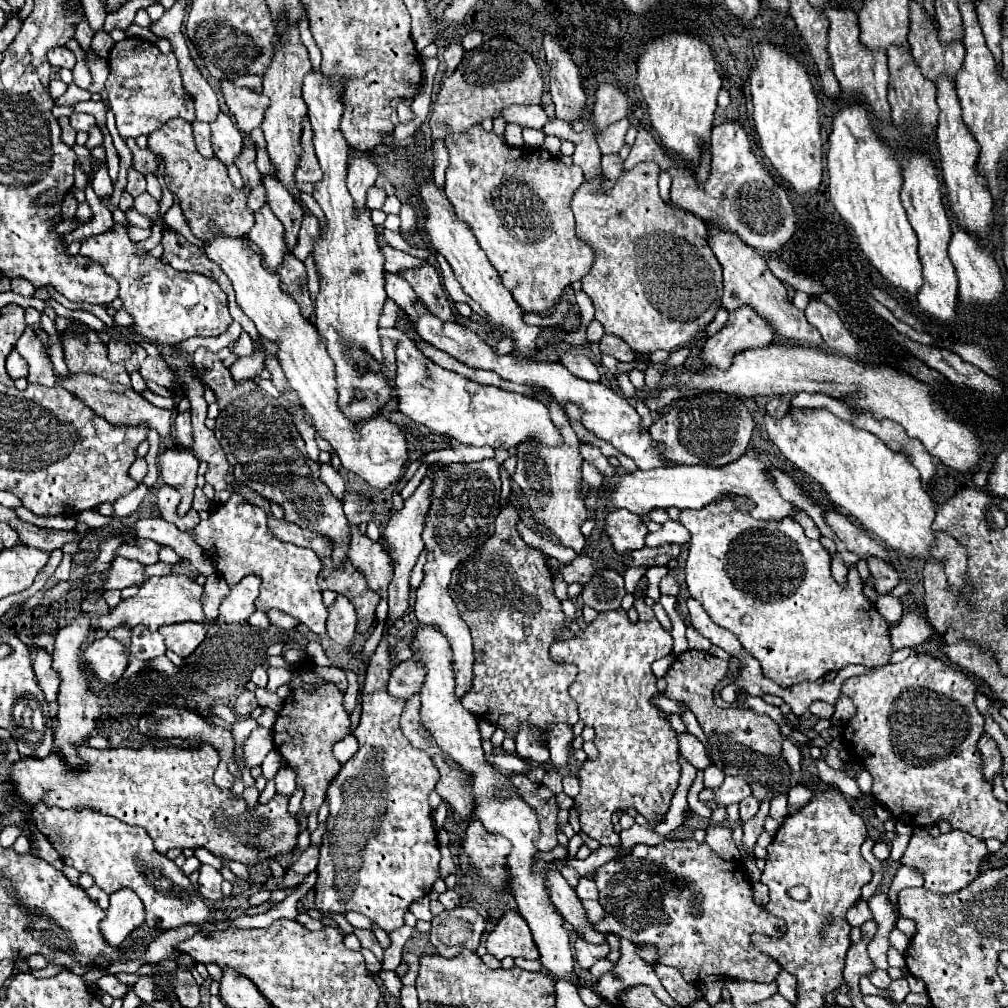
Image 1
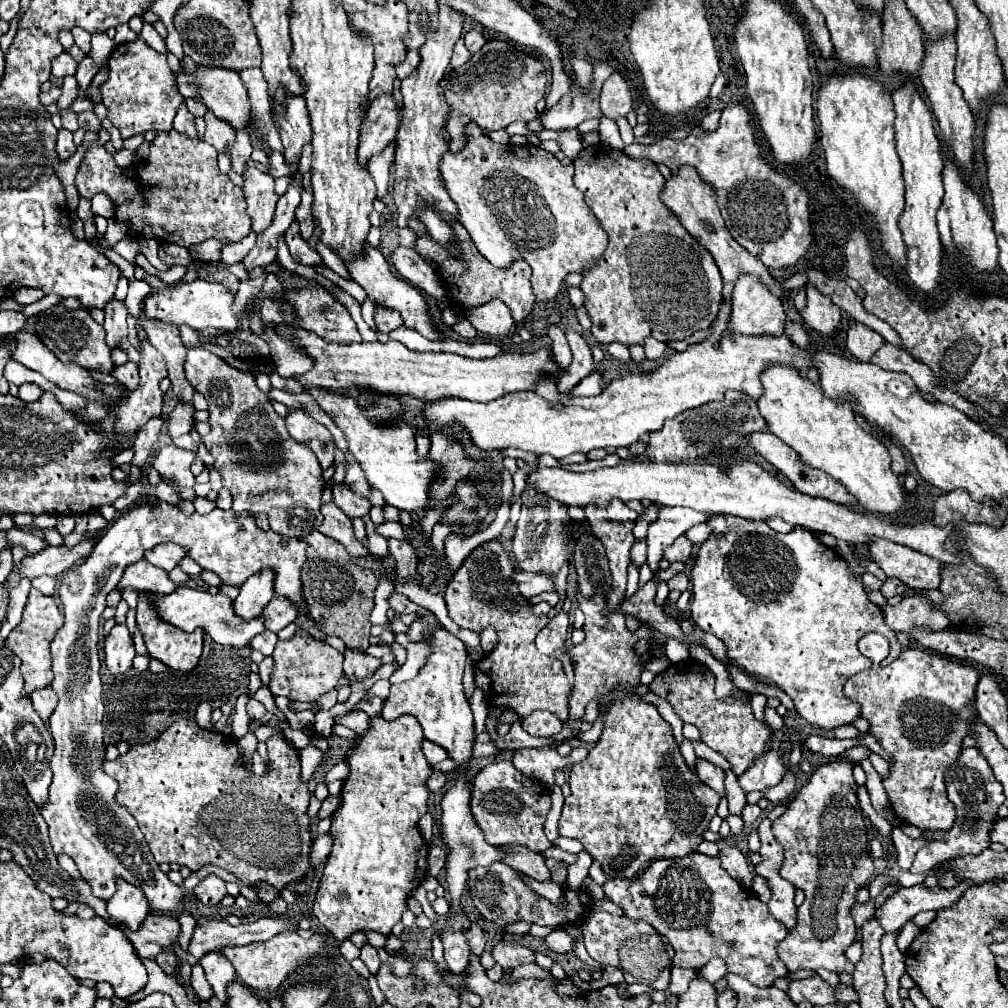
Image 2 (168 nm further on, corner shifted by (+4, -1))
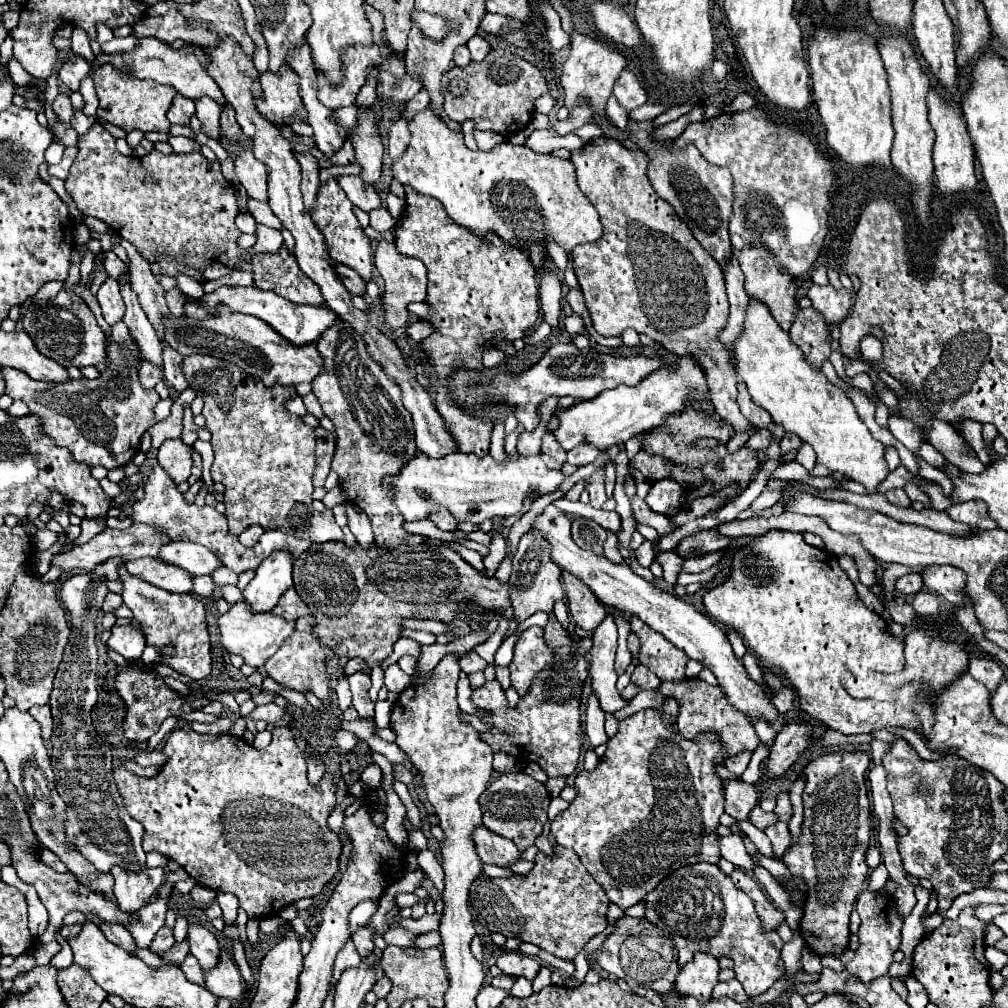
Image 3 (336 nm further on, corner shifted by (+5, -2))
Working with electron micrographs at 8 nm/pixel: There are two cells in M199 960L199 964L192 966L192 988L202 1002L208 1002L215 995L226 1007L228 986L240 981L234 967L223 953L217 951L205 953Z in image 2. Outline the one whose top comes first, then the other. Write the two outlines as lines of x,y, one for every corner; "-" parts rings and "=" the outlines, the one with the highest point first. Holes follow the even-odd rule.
217,951
205,953
204,957
199,960
199,965
205,971
208,984
212,987
213,995
226,1007
229,999
228,986
240,981
234,967
230,961
226,960
223,953
=
199,964
192,966
191,973
192,988
198,994
202,1002
208,1002
211,996
213,996
213,991
211,985
208,984
203,967

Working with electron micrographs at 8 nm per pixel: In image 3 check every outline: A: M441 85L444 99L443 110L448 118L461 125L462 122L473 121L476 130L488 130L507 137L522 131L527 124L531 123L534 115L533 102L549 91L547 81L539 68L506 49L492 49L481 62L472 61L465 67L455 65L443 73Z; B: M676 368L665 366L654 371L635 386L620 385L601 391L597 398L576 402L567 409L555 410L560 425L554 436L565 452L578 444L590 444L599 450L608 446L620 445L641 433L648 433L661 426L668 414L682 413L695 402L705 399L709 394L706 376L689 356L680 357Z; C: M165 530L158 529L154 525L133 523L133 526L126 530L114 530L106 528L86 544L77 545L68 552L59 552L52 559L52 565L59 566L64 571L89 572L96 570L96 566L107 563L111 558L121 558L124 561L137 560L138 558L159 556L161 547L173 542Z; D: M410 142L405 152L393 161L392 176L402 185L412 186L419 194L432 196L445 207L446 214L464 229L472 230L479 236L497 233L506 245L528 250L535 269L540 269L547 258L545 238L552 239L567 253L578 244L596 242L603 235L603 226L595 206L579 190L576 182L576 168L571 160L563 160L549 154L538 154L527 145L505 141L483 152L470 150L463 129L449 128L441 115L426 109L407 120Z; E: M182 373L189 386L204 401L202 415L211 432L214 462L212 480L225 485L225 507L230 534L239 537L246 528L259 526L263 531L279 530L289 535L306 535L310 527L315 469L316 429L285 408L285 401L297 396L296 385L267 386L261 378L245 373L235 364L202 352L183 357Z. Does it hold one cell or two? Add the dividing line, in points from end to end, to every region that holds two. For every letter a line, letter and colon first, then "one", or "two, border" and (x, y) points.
A: one
B: one
C: one
D: one
E: one

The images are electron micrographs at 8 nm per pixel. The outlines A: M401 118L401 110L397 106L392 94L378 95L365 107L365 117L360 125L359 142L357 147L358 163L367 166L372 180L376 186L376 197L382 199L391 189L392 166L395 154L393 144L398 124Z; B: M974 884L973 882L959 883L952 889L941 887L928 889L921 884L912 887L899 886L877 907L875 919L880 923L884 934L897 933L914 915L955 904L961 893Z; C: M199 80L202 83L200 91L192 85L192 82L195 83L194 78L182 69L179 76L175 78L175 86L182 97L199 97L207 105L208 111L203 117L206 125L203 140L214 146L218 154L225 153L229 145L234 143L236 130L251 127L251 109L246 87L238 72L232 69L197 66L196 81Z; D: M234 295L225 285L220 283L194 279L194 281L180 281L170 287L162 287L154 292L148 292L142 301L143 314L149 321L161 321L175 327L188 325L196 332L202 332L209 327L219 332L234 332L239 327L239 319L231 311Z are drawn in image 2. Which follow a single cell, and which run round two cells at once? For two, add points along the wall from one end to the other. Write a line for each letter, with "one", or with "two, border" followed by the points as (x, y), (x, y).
A: two, border (392, 143), (376, 154), (367, 165)
B: one
C: two, border (208, 110), (224, 119), (235, 130)
D: one

